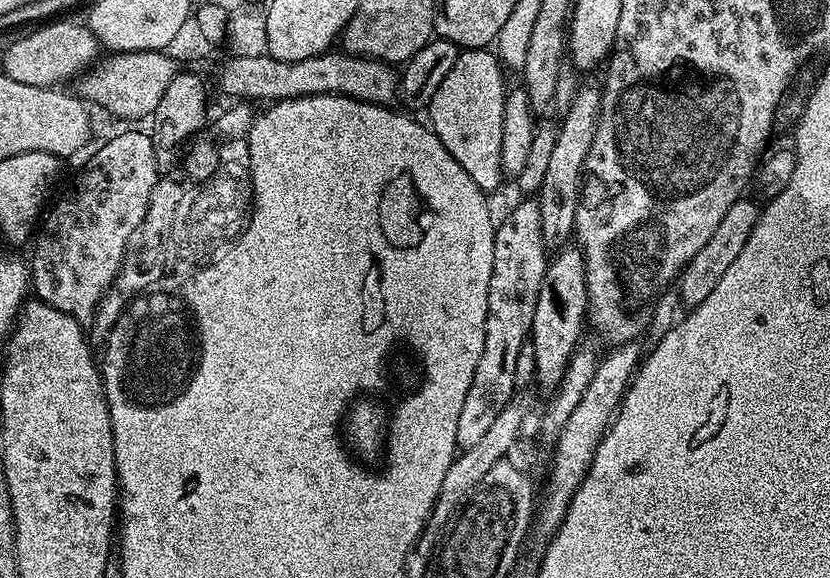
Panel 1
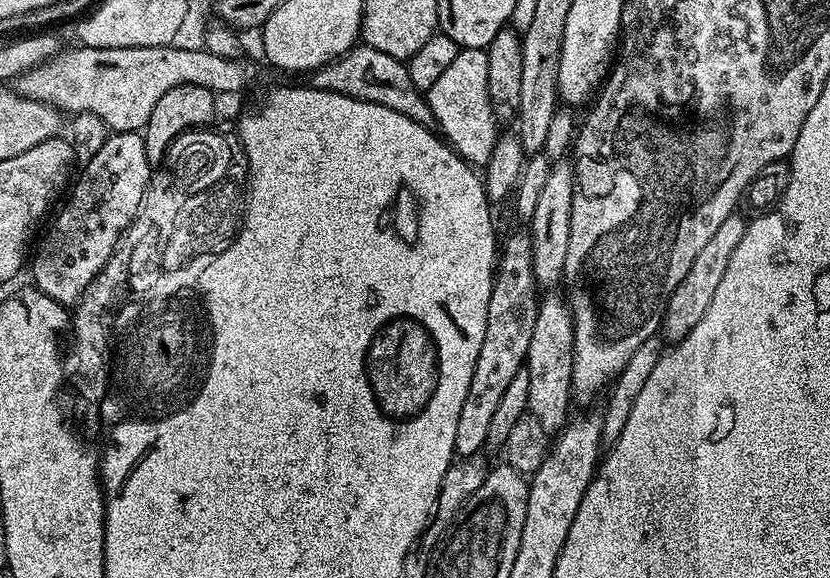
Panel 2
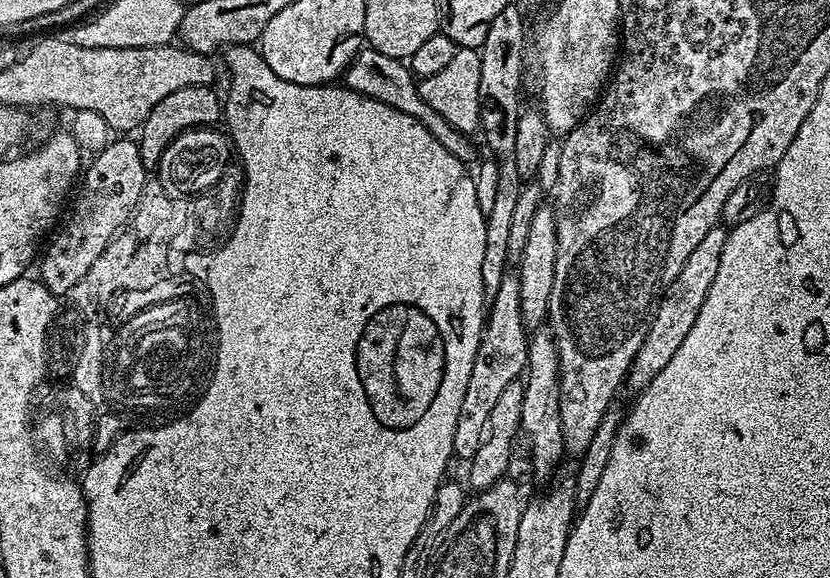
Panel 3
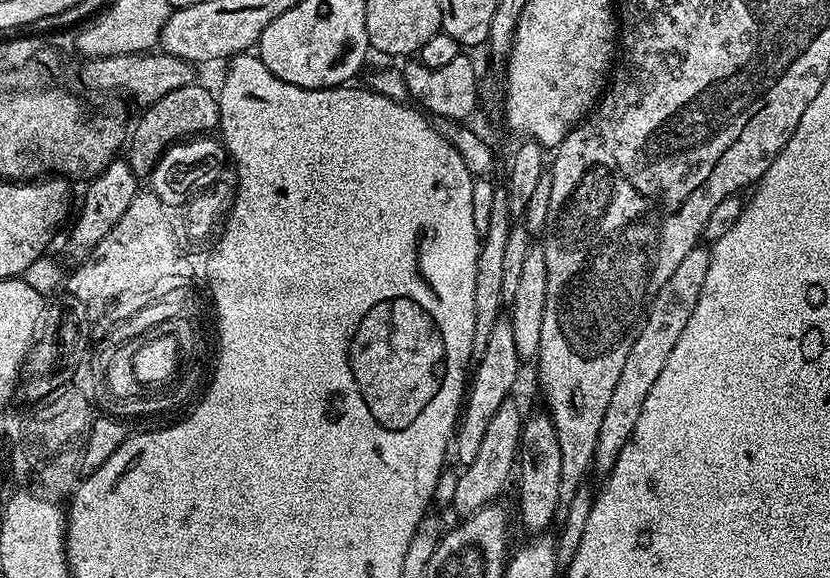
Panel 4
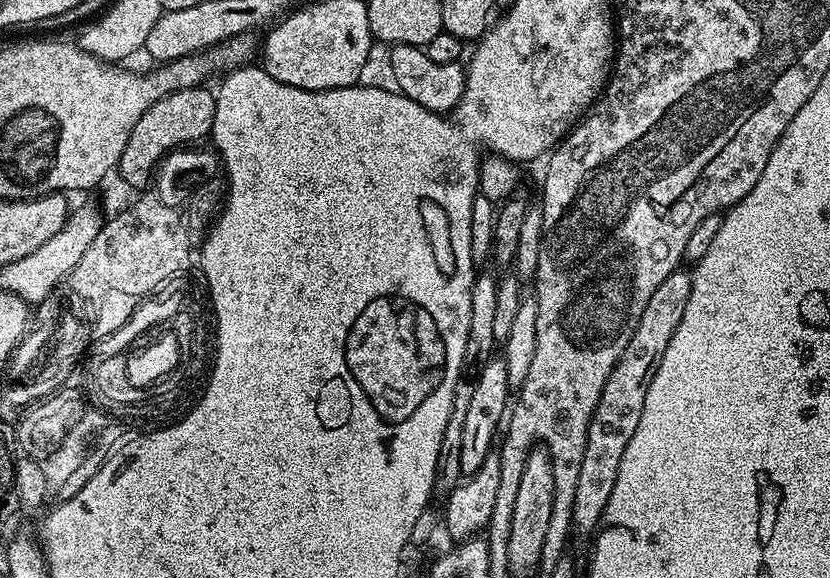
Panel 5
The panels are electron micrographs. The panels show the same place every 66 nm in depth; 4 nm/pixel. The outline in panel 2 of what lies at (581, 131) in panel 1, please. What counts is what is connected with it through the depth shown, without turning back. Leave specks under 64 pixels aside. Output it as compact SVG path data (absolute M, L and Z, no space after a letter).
M567 159L555 161L551 165L542 194L535 203L533 218L530 221L532 238L532 265L537 289L553 289L564 278L566 254L570 248L570 206L576 193L576 174Z

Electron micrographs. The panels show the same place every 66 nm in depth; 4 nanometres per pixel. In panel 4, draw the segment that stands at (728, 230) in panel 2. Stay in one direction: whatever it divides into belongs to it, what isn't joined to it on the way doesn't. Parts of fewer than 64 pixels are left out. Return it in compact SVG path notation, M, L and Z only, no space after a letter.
M704 246L692 248L690 254L686 254L686 258L678 262L674 274L666 278L662 290L658 290L658 294L649 304L638 338L634 338L634 346L630 346L626 366L622 366L618 386L614 386L614 394L610 394L610 406L606 406L602 426L598 426L595 471L598 470L601 474L612 471L618 454L622 454L622 446L626 446L634 426L638 426L638 414L642 414L642 402L646 402L650 386L658 382L658 374L662 374L666 358L670 358L678 338L682 338L682 330L686 330L686 322L690 322L690 314L694 314L694 306L698 306L698 294L702 294L702 282L706 282L706 270L710 270L709 249Z

